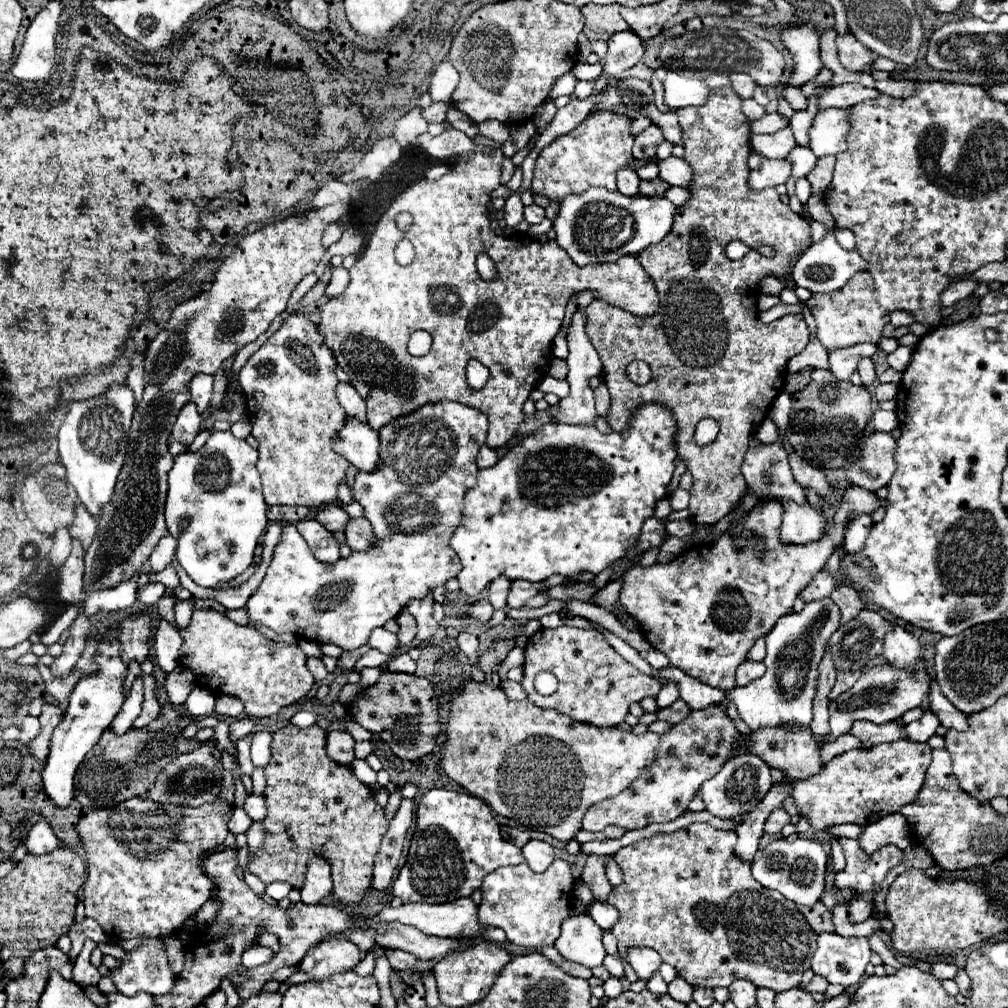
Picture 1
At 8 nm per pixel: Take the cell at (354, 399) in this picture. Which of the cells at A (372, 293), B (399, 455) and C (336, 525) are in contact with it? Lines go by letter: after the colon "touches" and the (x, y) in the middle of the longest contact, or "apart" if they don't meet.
A: touches (362, 398)
B: apart
C: apart

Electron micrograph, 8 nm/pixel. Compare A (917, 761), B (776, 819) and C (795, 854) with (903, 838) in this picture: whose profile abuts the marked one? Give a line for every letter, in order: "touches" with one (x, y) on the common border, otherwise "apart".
A: touches (880, 817)
B: apart
C: apart

